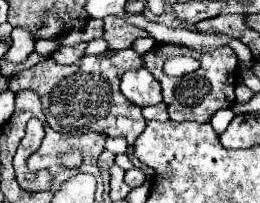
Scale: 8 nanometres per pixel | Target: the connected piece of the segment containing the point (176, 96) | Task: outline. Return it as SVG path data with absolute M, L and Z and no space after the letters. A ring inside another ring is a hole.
M157 45L155 49L145 53L145 67L153 73L153 77L161 83L163 87L163 101L167 103L169 119L171 121L197 121L197 123L207 123L211 121L213 113L219 109L227 109L233 105L233 89L237 83L237 57L231 47L219 47L213 49L211 53L201 55L201 67L185 77L167 77L163 73L163 63L169 55L183 55L187 49L177 47L177 45Z

